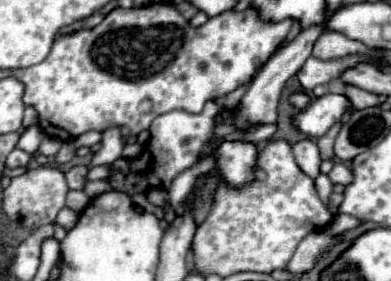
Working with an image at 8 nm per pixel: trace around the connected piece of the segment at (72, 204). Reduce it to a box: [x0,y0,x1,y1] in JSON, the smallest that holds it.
[66,190,90,212]

